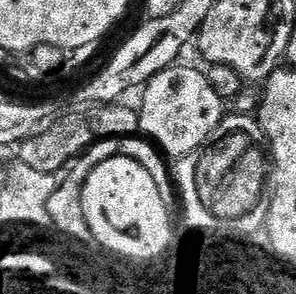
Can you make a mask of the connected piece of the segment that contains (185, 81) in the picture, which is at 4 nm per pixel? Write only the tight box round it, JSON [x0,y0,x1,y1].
[138,67,226,158]

